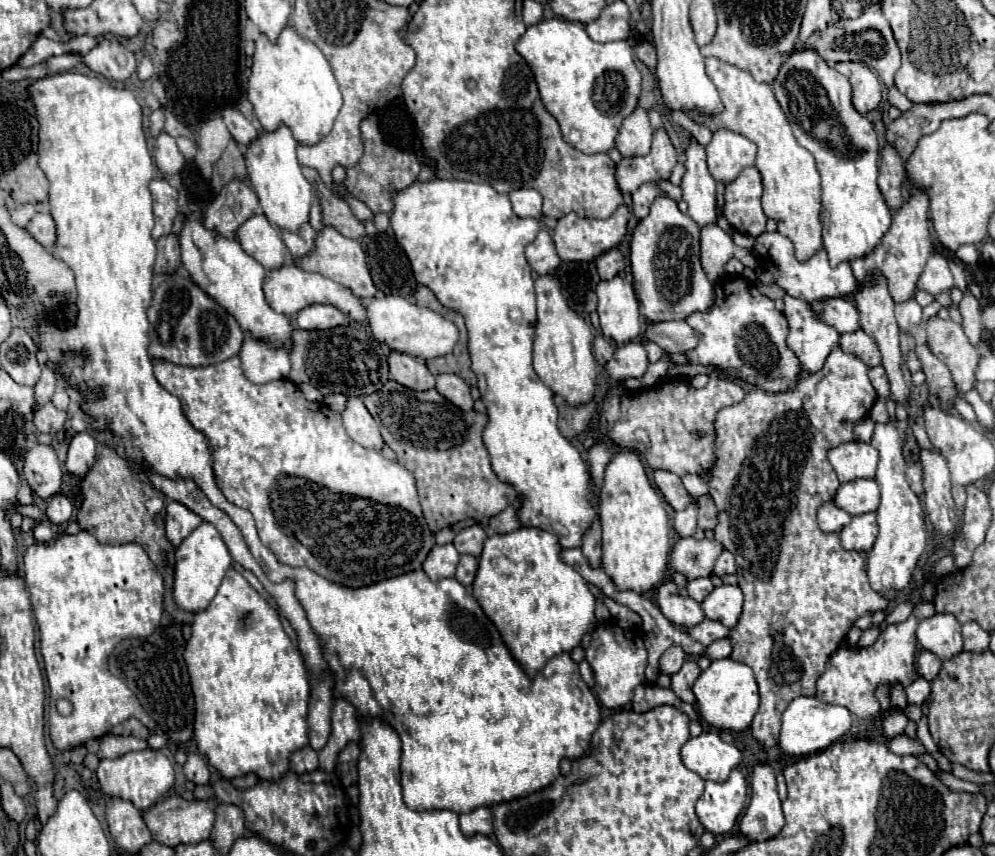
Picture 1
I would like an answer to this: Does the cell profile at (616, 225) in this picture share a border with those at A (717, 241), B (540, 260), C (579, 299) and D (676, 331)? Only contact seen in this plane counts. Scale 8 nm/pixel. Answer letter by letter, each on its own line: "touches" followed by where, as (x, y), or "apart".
A: apart
B: touches (554, 246)
C: touches (577, 260)
D: apart

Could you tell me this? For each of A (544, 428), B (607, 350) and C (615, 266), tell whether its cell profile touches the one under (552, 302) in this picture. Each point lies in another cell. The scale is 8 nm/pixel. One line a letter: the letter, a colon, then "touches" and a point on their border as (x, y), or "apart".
A: touches (532, 343)
B: touches (592, 351)
C: apart

